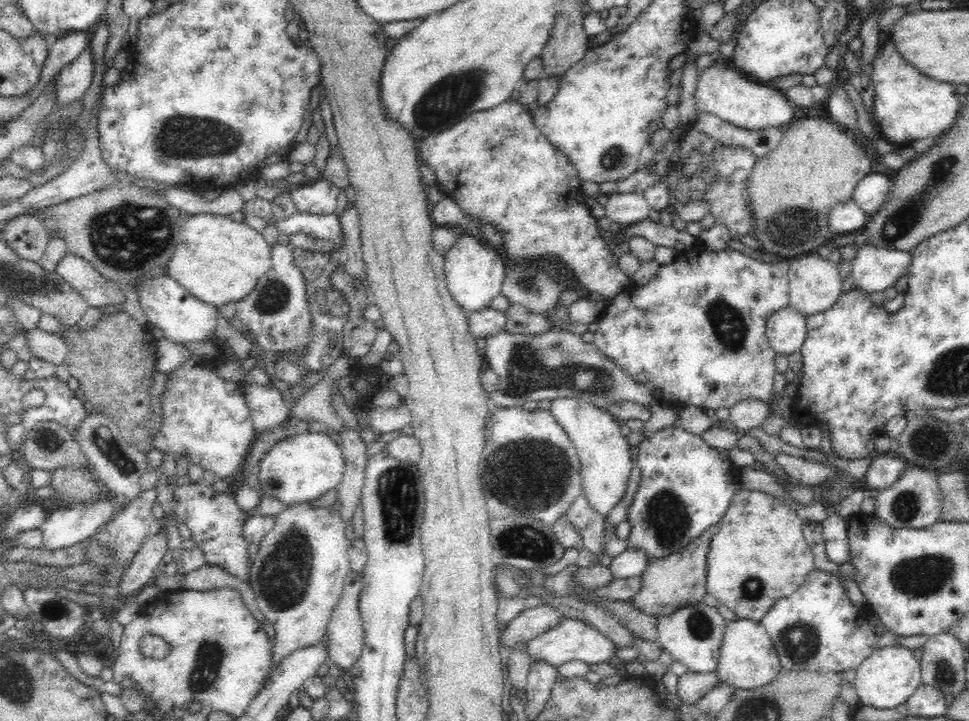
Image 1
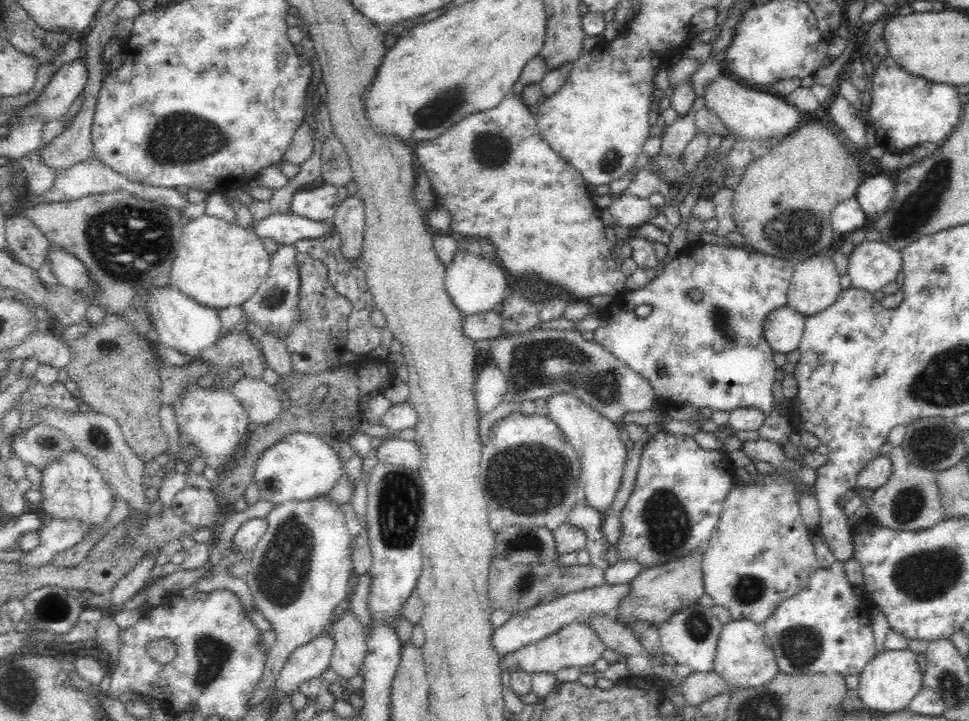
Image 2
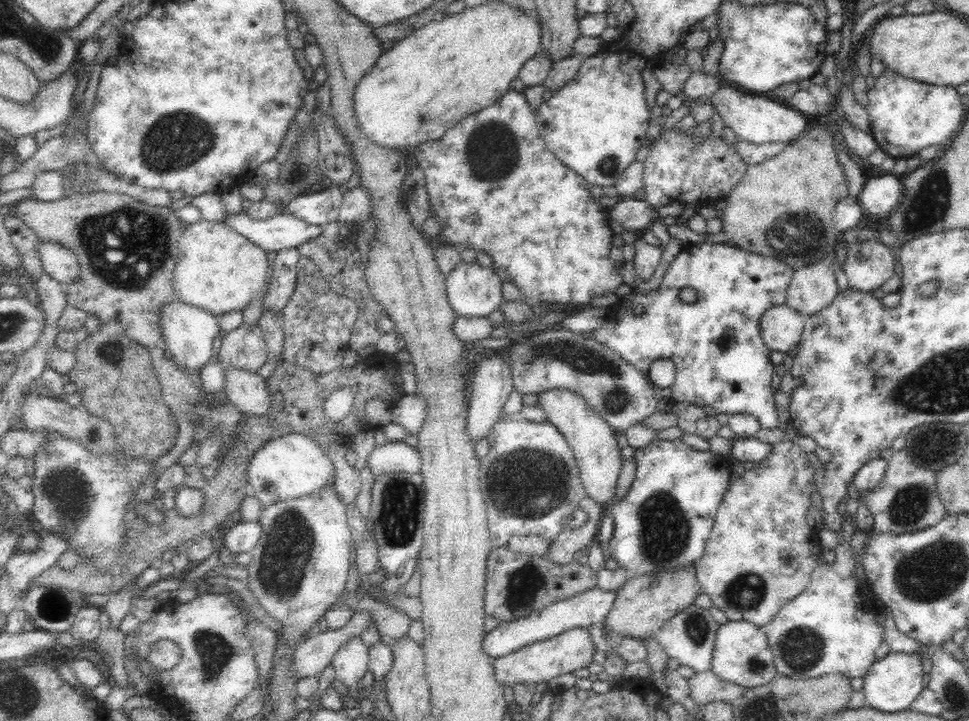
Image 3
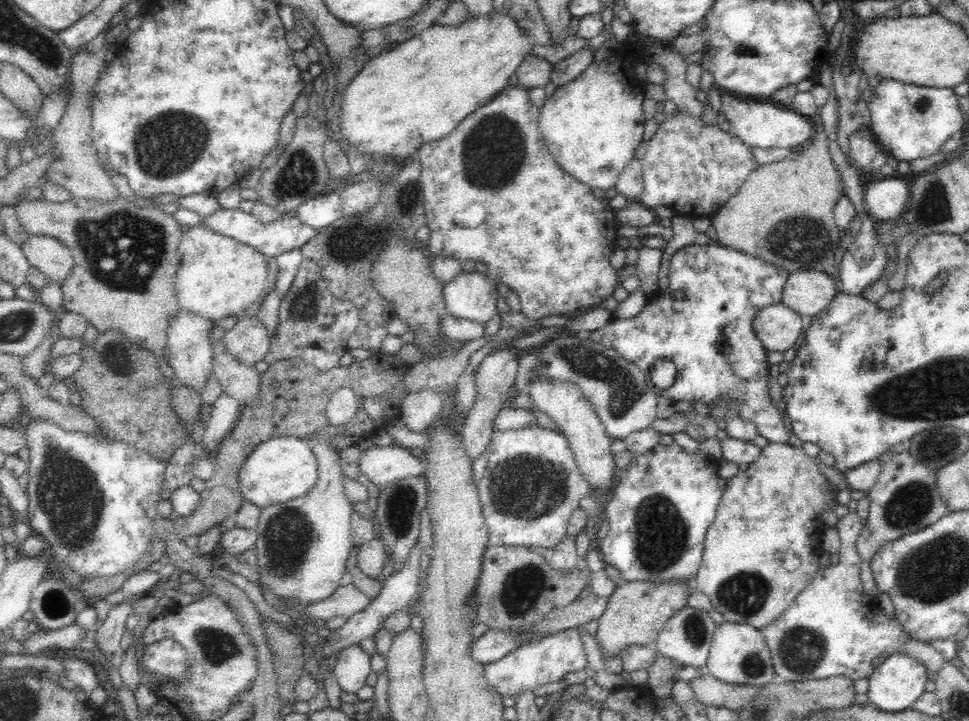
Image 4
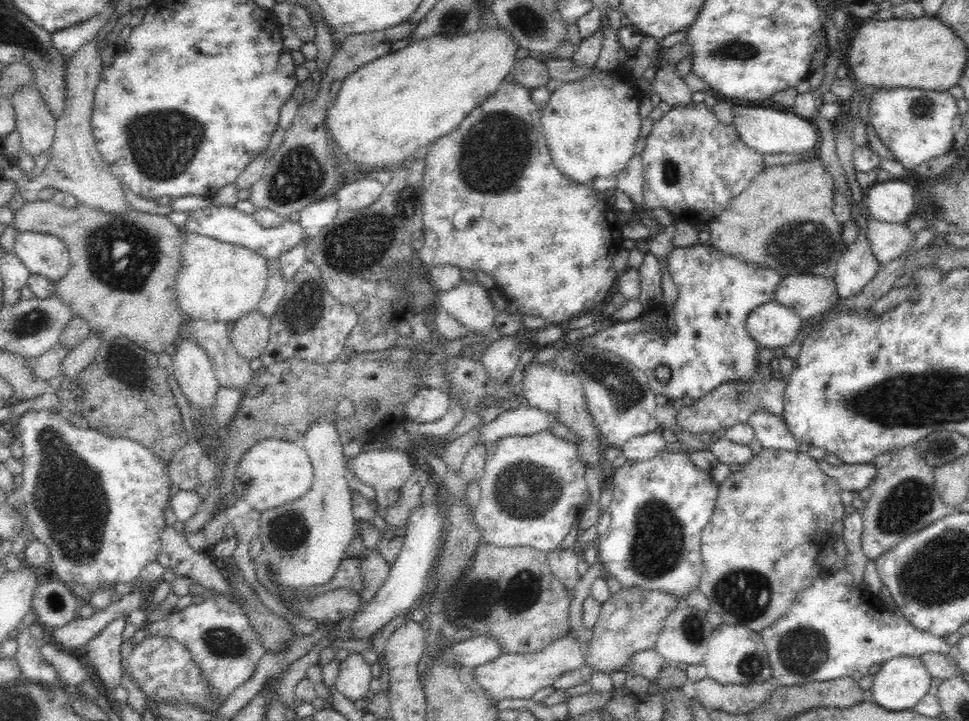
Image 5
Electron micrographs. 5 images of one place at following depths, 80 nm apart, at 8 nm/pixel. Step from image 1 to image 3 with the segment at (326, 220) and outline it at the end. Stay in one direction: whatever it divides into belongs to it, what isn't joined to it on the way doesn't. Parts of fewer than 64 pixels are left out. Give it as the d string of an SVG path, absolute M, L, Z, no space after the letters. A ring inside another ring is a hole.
M244 210L238 213L227 214L221 224L248 239L266 254L297 248L299 244L316 238L322 232L320 226L307 224L291 212L280 212L278 216L266 220L252 219Z

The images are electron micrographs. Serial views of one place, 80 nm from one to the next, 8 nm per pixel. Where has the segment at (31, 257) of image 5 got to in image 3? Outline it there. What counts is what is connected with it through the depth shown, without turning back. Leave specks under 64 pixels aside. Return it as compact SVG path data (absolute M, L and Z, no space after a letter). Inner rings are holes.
M41 241L37 249L42 269L50 278L64 286L78 278L78 261L69 248L56 242Z

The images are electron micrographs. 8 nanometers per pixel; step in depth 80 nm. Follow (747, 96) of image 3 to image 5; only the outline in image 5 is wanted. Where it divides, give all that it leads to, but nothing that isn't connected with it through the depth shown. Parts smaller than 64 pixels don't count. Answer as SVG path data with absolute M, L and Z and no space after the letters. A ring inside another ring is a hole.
M751 104L733 105L733 125L736 127L740 138L752 150L761 155L798 155L801 158L814 155L819 147L819 132L812 120L788 112L766 107L752 107Z

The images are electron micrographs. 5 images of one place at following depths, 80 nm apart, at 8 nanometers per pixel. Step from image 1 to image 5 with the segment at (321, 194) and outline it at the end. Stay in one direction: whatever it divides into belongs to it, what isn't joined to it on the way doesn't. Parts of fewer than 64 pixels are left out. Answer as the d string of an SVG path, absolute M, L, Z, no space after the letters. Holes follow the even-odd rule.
M330 195L299 210L294 219L299 222L302 229L313 233L331 224L337 216L339 209L336 197Z

